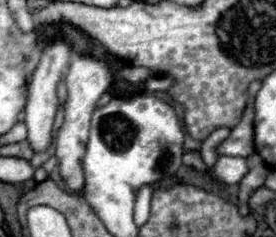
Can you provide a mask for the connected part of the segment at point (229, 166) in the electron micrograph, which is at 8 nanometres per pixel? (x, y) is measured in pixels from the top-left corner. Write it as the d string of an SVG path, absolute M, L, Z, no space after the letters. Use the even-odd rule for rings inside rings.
M219 157L213 167L213 177L225 183L239 183L247 175L247 159L245 157Z

